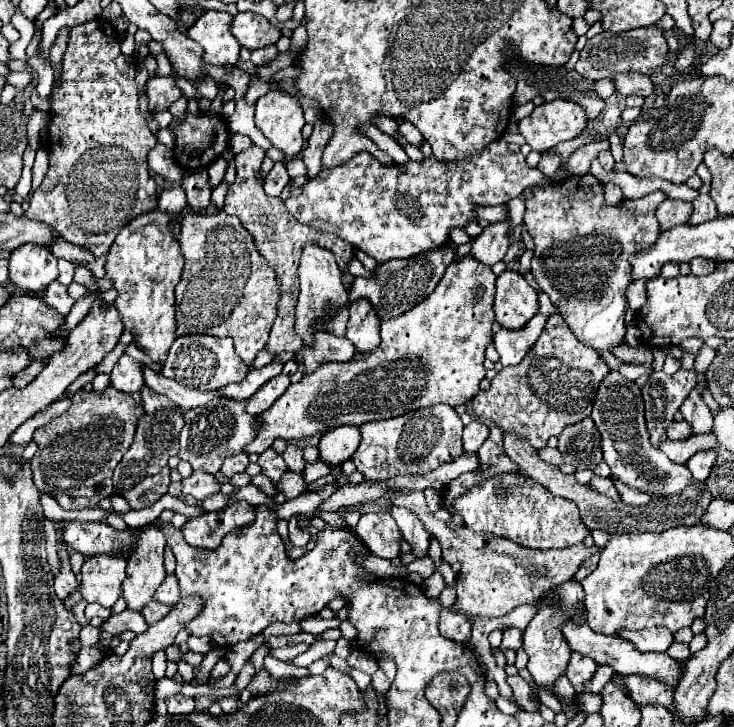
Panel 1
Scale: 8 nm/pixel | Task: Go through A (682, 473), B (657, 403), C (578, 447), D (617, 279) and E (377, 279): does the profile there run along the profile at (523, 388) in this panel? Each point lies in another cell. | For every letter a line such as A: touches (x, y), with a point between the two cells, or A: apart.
A: touches (597, 392)
B: apart
C: touches (572, 423)
D: touches (575, 334)
E: apart

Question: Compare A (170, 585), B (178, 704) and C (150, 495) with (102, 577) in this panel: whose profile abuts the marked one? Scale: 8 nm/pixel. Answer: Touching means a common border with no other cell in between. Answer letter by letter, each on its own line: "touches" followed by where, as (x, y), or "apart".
A: apart
B: apart
C: apart

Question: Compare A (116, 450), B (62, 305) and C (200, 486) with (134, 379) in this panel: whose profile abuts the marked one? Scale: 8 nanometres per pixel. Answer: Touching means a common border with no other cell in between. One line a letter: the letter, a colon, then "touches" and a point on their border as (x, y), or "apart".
A: touches (121, 390)
B: apart
C: apart

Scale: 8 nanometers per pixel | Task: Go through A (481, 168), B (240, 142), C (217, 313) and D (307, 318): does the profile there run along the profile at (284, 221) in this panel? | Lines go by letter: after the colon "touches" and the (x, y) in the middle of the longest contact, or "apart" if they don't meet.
A: touches (298, 219)
B: touches (244, 149)
C: touches (266, 262)
D: touches (298, 291)

